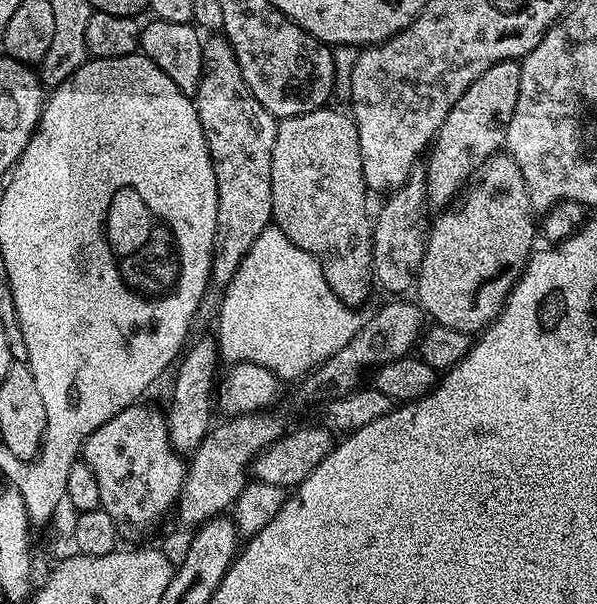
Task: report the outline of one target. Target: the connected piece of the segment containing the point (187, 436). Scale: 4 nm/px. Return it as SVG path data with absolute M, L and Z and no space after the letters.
M214 335L194 340L190 341L189 347L182 353L174 369L176 372L175 381L171 384L171 405L165 408L169 438L175 451L180 454L190 454L198 450L201 442L213 427L211 408L213 412L213 395L217 390L215 367L221 364L219 341Z

